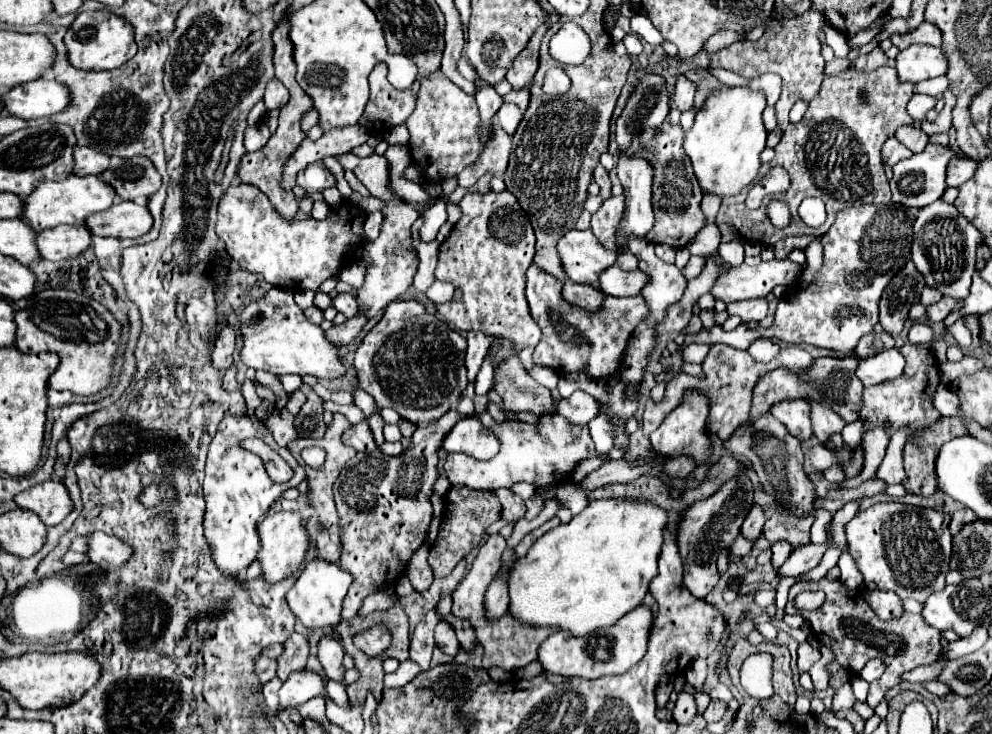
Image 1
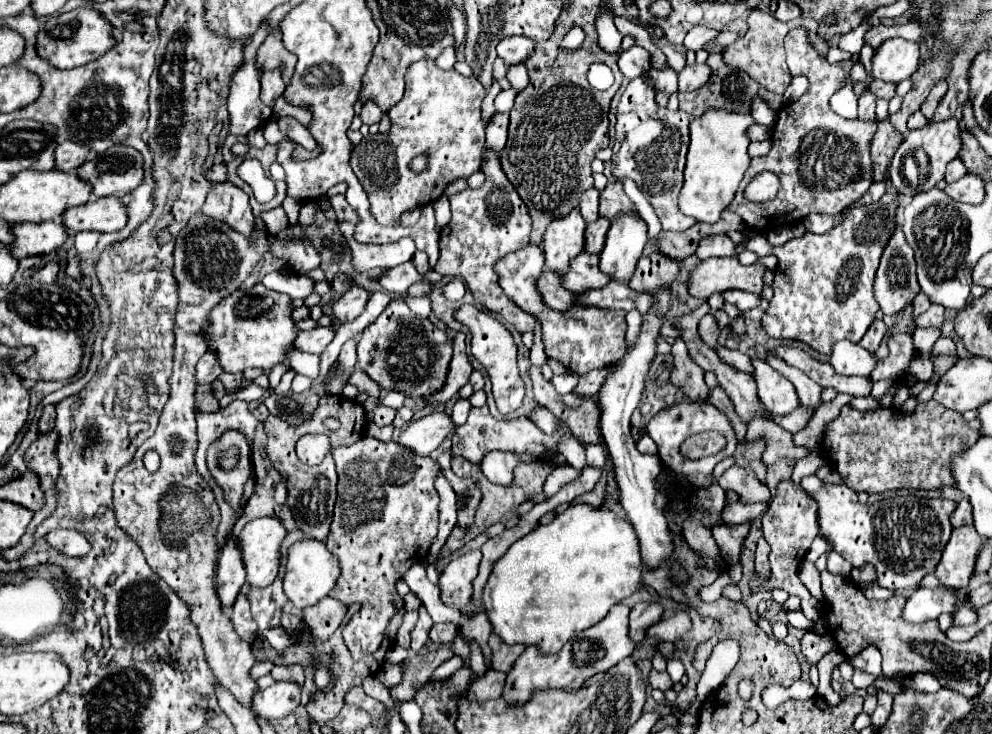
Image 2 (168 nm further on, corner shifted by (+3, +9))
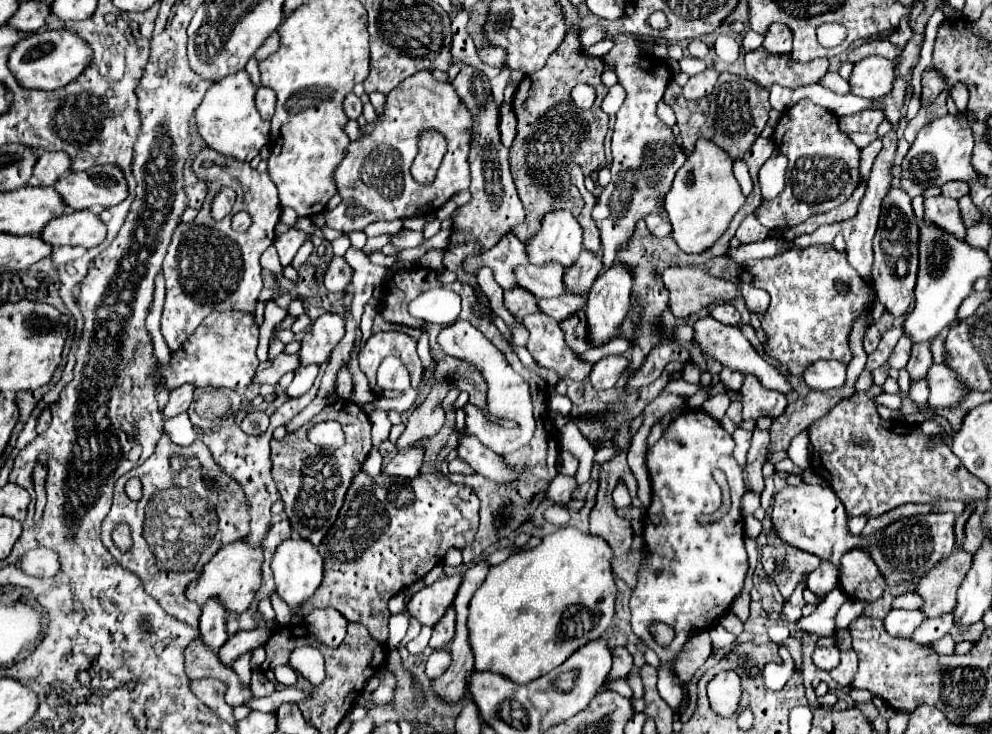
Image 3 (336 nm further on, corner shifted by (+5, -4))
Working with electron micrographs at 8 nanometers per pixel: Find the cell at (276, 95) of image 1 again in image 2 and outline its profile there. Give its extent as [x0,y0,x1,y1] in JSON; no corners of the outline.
[261,70,283,108]

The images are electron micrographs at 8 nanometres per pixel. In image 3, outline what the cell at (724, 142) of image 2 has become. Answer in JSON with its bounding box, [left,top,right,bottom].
[665,139,745,253]

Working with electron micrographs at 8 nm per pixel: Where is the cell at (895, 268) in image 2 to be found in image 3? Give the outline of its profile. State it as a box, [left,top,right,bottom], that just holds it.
[873,189,919,317]

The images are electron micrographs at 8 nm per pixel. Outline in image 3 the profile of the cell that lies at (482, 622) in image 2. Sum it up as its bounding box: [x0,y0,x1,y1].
[425,650,451,679]

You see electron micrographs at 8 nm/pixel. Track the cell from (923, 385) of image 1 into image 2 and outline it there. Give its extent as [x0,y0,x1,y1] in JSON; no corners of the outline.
[871,332,917,382]

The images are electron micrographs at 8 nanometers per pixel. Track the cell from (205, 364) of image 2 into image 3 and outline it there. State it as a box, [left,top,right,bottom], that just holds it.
[161,385,195,419]

